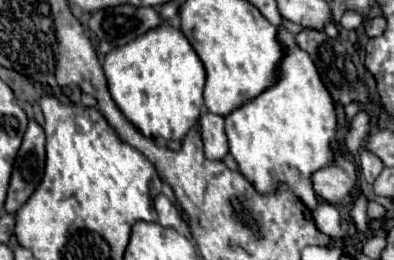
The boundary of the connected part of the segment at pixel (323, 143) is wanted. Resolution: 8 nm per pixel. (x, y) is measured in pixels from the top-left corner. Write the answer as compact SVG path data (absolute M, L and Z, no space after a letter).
M278 28L278 42L284 54L278 62L276 82L226 116L226 136L230 154L238 162L242 176L258 192L268 194L284 182L310 210L314 210L318 200L310 176L332 160L330 140L336 132L334 102L324 88L314 62L294 42L294 34L286 28Z

